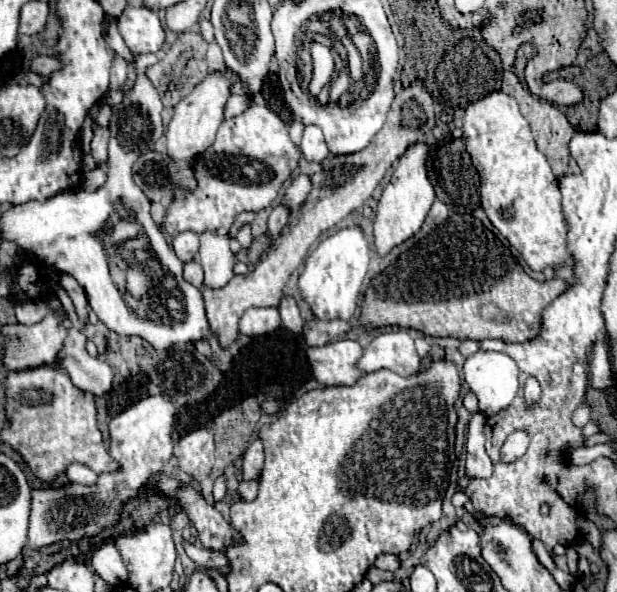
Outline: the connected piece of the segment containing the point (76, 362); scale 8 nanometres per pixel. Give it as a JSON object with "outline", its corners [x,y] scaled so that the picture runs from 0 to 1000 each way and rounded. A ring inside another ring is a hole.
{"outline":[[[110,532],[117,544],[117,554],[110,557],[110,571],[104,578],[100,591],[100,622],[113,632],[117,649],[133,659],[146,662],[152,669],[165,669],[182,655],[182,625],[175,615],[162,611],[159,605],[149,605],[136,591],[139,568],[133,561],[125,532]]]}

